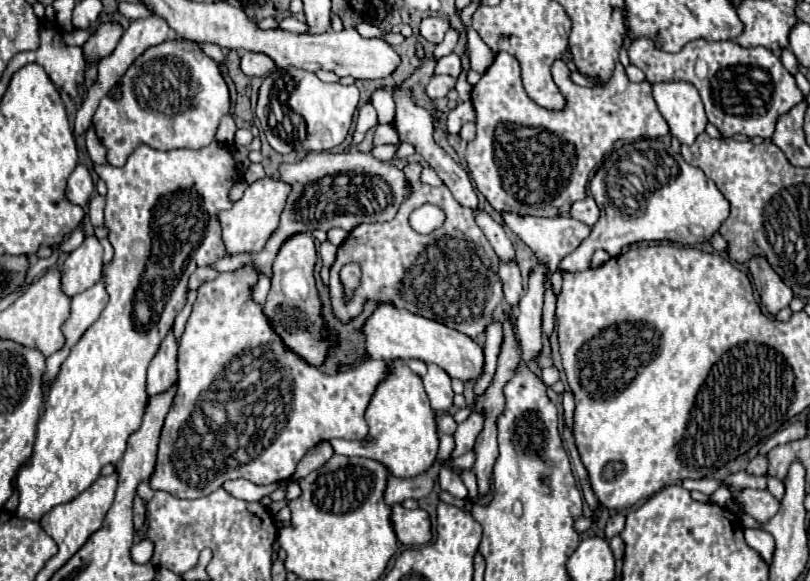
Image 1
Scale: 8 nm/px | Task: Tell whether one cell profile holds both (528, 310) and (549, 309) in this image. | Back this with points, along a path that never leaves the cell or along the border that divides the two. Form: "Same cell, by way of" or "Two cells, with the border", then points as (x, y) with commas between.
Two cells, with the border (544, 334), (542, 332), (542, 310), (544, 305), (546, 282), (549, 279)

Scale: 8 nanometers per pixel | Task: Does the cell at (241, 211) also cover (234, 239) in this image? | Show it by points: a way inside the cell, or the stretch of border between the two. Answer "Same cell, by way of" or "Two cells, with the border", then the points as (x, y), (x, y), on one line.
Same cell, by way of (235, 225)

